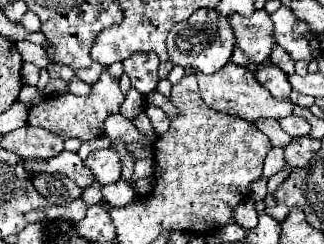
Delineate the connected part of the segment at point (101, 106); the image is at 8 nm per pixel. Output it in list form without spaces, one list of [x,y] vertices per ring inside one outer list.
[[[104,69],[100,79],[98,79],[98,83],[91,86],[88,97],[78,97],[74,93],[66,93],[62,97],[48,97],[42,103],[30,107],[28,123],[34,125],[34,127],[48,129],[48,131],[60,135],[62,139],[78,137],[82,141],[88,141],[88,139],[100,137],[104,133],[104,119],[106,119],[106,115],[108,113],[118,113],[122,101],[124,101],[124,93],[118,87],[118,79],[114,79],[108,73],[108,69]]]

